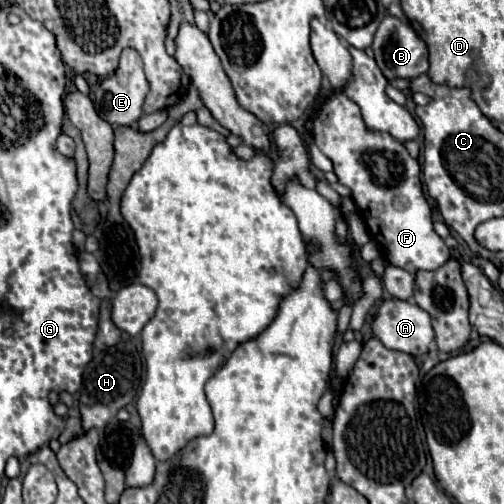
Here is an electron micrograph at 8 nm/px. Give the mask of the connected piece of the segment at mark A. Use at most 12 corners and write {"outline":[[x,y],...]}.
{"outline":[[382,300],[372,332],[412,356],[434,340],[430,314],[410,300]]}

